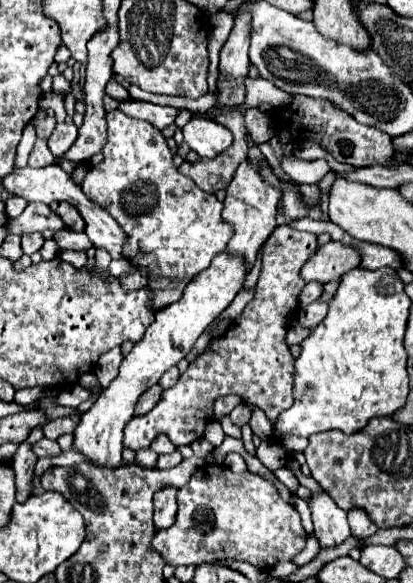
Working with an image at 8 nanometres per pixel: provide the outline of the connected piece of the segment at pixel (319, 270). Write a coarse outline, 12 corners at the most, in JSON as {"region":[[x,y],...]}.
{"region":[[331,240],[309,258],[305,282],[341,280],[359,268],[357,248]]}

